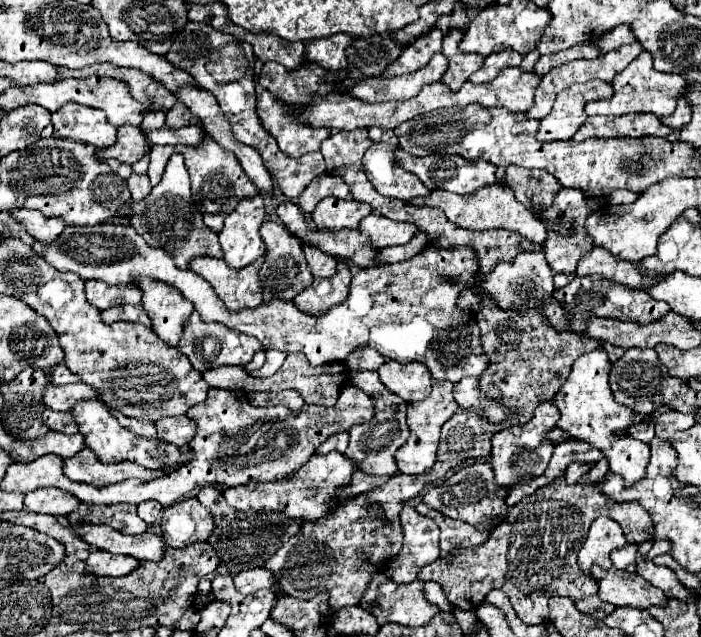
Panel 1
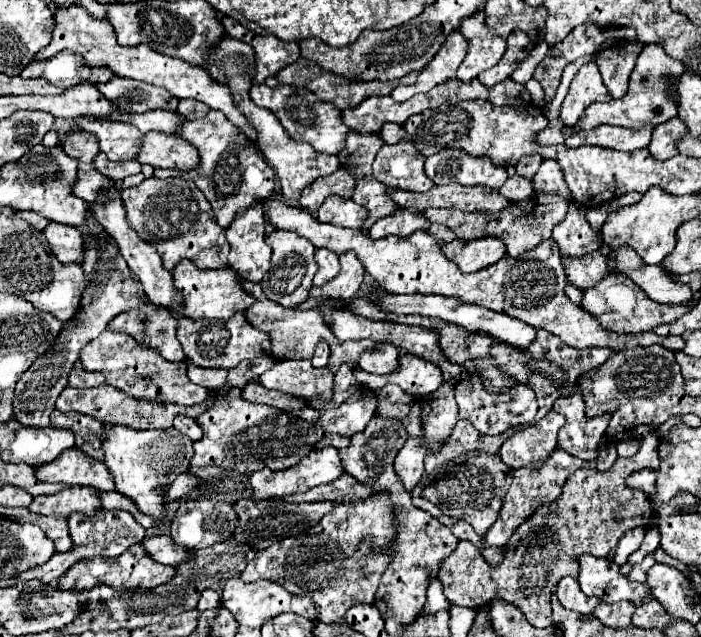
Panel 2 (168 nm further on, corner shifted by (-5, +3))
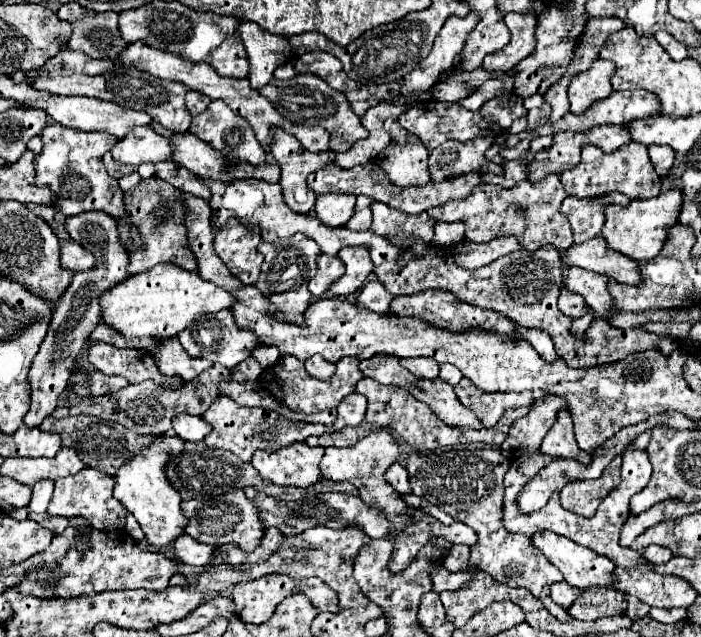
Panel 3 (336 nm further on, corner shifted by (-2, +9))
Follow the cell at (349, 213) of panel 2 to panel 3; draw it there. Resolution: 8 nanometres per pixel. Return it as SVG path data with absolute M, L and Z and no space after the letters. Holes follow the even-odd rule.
M341 193L319 195L315 201L315 213L321 223L341 227L355 213L355 195L341 195Z

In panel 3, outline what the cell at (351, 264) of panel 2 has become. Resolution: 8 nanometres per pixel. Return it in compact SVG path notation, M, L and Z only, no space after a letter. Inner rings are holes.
M343 247L339 257L345 263L345 273L331 283L327 289L329 297L347 297L355 293L367 281L367 275L373 271L373 261L363 247Z

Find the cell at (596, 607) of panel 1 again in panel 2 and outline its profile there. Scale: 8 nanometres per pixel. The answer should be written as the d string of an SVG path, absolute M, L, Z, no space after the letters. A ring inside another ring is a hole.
M562 577L556 589L558 589L556 595L558 595L558 601L562 603L562 607L566 607L570 611L576 611L576 613L590 615L596 609L596 605L600 603L600 599L582 595L582 591L578 587L578 581L572 579L572 577Z

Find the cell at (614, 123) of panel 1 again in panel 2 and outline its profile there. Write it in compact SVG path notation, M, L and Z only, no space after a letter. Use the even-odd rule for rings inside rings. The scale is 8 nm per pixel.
M600 125L590 131L580 131L574 133L564 141L566 147L580 147L580 145L598 145L598 147L608 147L616 151L634 151L648 147L652 135L652 127L642 127L642 129L626 129L626 127L616 127L616 125Z

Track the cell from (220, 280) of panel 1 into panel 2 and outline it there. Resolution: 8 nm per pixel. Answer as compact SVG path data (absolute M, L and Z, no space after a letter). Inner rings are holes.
M184 259L174 267L172 279L174 287L182 293L182 315L188 319L204 319L204 317L230 319L234 313L238 311L244 313L254 303L254 297L240 287L236 273L230 271L230 267L218 271L204 271L198 269L192 261Z

